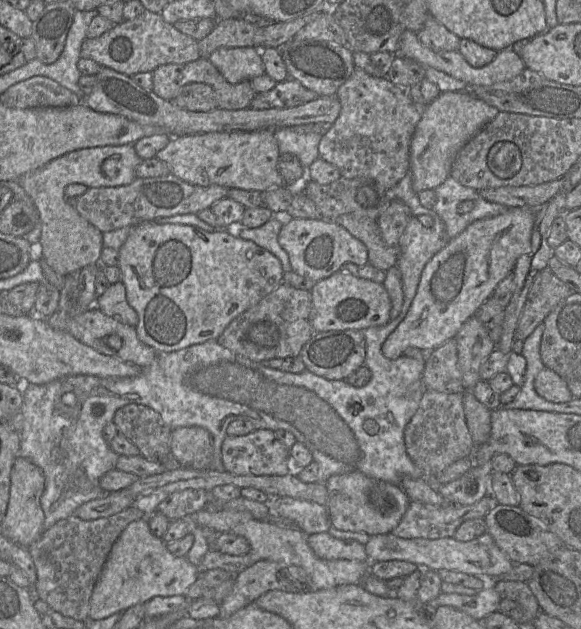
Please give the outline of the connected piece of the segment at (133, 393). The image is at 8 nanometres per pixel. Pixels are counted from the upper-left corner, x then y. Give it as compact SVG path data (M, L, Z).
M410 171L390 190L391 200L400 200L410 208L410 220L399 238L400 256L396 267L401 273L403 305L397 318L382 326L362 330L366 341L364 365L371 371L370 381L363 387L354 387L345 380L328 380L308 370L301 373L284 372L264 366L221 346L217 339L195 344L173 352L157 352L155 360L139 375L127 378L101 378L93 375L66 376L46 384L29 383L19 378L16 388L23 393L21 411L24 416L20 432L20 456L37 465L45 477L45 489L40 498L44 512L43 528L47 530L59 520L72 516L82 504L100 498L106 493L100 487L101 477L116 469L116 454L104 439L103 429L118 409L128 404L142 404L157 411L173 431L179 427L200 426L212 437L213 455L208 470L226 471L222 463L222 443L227 436L227 427L235 419L252 422L255 429L287 430L311 452L319 466L319 482L337 474L361 472L368 477L400 484L403 478L421 478L423 472L408 456L404 443L404 429L419 408L425 392L422 375L426 355L423 358L400 356L389 360L382 354L382 345L388 336L405 318L417 292L420 276L427 262L452 239L445 224L431 208L420 204L418 193L412 188Z

